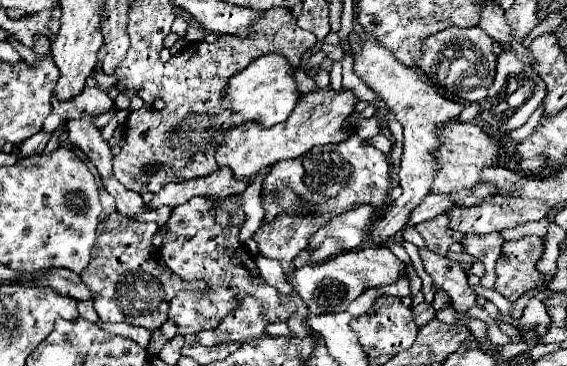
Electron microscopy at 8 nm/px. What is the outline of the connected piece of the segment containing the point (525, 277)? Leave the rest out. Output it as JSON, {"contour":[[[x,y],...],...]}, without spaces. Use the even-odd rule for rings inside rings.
{"contour":[[[526,236],[526,238],[520,238],[520,240],[512,240],[512,242],[506,242],[502,246],[502,252],[510,256],[510,262],[504,262],[504,260],[498,260],[496,264],[496,292],[500,292],[504,298],[508,298],[510,302],[516,302],[524,292],[528,292],[534,288],[534,284],[538,287],[545,288],[550,282],[550,279],[540,276],[536,271],[536,260],[542,256],[542,238],[538,236]]]}

